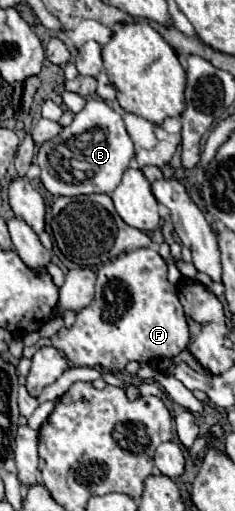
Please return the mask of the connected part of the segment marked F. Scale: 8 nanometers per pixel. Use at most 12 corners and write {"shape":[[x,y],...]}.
{"shape":[[164,258],[98,270],[92,304],[50,342],[124,372],[178,356],[190,328]]}

